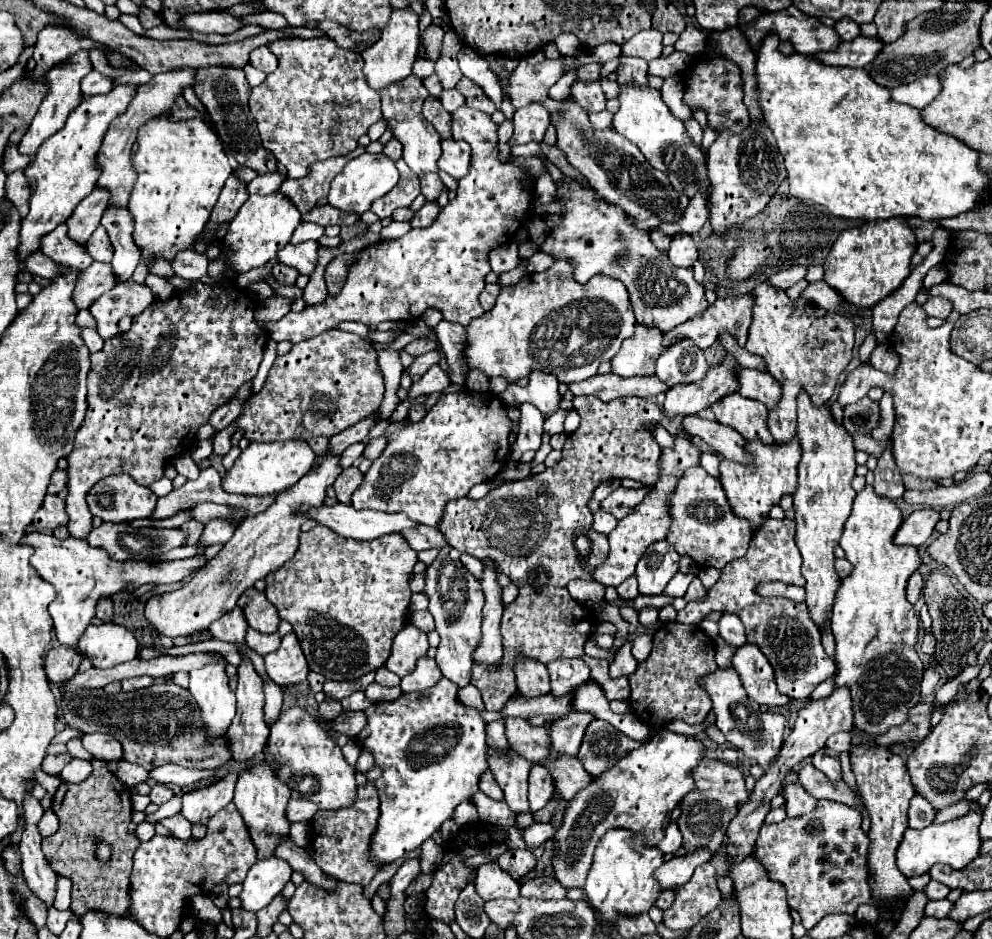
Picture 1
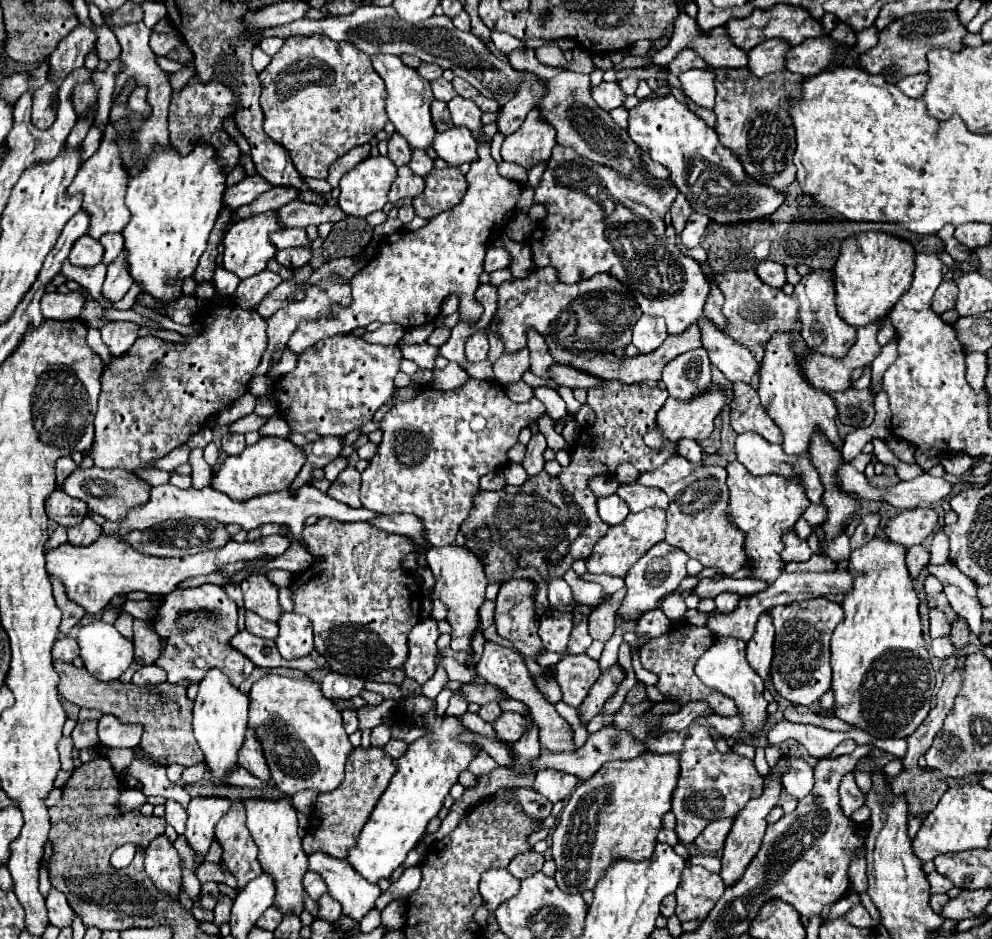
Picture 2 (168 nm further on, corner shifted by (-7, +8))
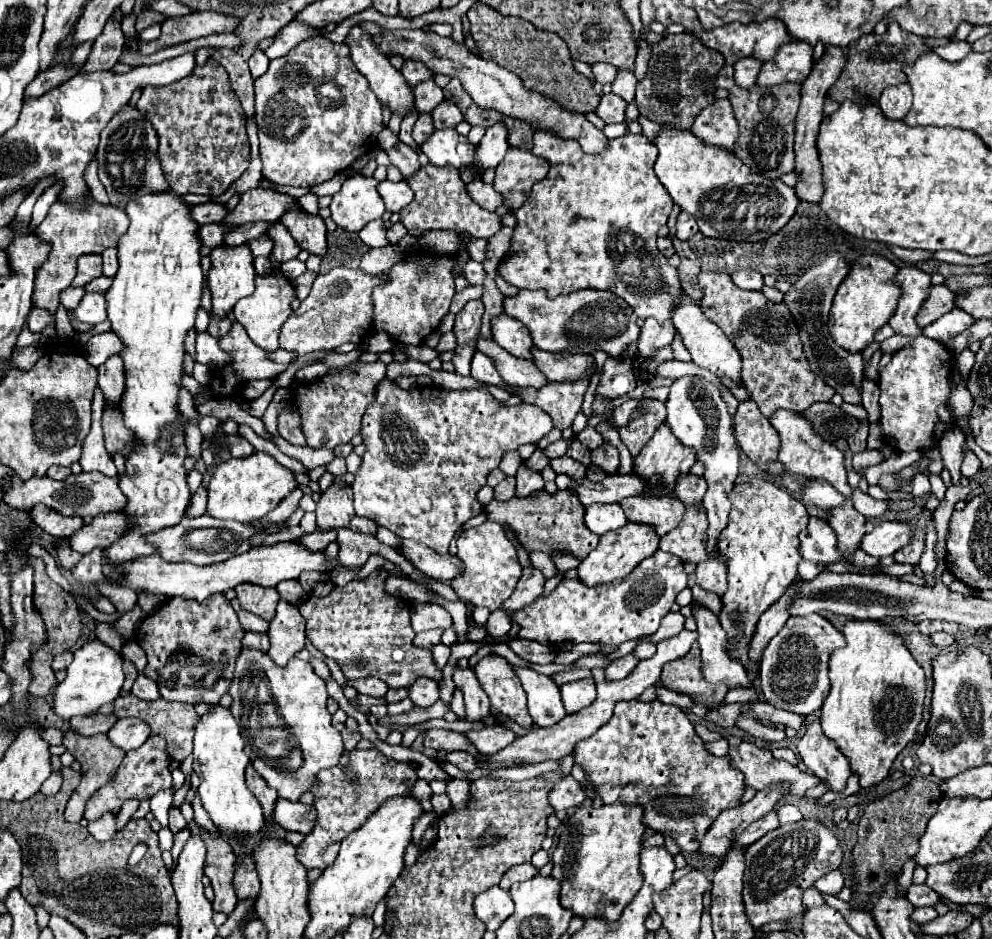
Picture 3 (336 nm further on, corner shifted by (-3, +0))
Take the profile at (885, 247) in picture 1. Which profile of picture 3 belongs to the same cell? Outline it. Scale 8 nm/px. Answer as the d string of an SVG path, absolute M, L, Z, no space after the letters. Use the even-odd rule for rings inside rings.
M869 254L865 260L859 258L851 264L849 274L837 288L833 308L831 308L831 326L829 332L833 340L851 352L861 352L867 344L873 342L873 334L877 328L889 322L897 308L897 300L901 296L901 286L897 286L897 266L879 254Z

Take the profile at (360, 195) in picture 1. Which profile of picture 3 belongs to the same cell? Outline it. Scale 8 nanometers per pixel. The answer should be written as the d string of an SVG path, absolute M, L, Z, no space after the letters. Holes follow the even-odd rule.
M355 174L355 176L347 178L347 180L343 182L341 190L333 196L333 202L331 202L331 206L329 206L333 222L335 222L337 226L349 230L349 232L359 232L367 222L381 218L383 212L385 212L385 206L383 206L381 196L377 194L377 186L379 186L379 182L377 182L373 176Z

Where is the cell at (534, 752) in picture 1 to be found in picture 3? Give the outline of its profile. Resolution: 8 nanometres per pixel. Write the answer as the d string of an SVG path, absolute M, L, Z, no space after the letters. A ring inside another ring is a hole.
M497 724L497 726L485 726L483 730L477 732L467 732L467 738L475 744L475 748L481 754L497 754L497 750L503 750L513 742L517 736L511 728Z

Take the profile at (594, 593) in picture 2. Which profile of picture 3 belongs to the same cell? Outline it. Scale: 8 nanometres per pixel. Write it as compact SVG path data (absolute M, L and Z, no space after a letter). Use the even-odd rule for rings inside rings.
M533 552L533 554L529 554L529 558L531 558L531 564L545 574L545 578L553 578L553 576L559 574L557 568L555 568L555 564L551 562L551 558L549 558L547 554L543 554L543 552L537 552L537 554L535 554L535 552Z

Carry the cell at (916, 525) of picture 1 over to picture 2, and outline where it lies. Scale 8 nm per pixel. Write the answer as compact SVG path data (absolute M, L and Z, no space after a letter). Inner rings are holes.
M913 508L893 516L885 526L885 534L891 542L909 548L915 544L923 544L935 532L935 528L937 514L933 508Z

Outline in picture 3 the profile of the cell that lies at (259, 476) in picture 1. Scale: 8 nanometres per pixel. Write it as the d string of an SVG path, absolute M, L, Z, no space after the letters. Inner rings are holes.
M253 452L249 458L241 460L227 460L215 468L209 480L207 514L221 520L251 522L273 510L295 486L297 480L293 472L265 452Z

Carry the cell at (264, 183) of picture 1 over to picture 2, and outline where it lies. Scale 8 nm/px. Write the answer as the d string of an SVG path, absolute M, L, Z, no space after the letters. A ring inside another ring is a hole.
M247 176L239 184L235 184L235 186L225 190L225 194L223 194L223 208L235 210L235 208L239 208L243 204L251 204L257 196L261 196L269 188L271 186L269 186L269 182L265 182L265 178L259 178L259 176L251 178L251 176Z

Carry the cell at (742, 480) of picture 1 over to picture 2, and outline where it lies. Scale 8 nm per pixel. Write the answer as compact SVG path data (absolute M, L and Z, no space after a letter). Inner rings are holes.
M739 462L727 464L727 486L729 486L729 522L745 532L745 568L751 570L751 578L767 582L771 586L779 574L785 570L785 562L781 558L783 552L783 534L795 530L795 522L803 516L805 508L811 504L805 490L801 490L799 482L789 482L789 478L781 476L751 476Z

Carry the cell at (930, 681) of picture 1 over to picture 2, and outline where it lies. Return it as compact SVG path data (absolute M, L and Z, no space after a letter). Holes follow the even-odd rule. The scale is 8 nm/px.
M935 638L931 646L933 646L933 654L937 658L949 658L953 654L953 650L955 650L955 646L953 646L953 642L949 638Z

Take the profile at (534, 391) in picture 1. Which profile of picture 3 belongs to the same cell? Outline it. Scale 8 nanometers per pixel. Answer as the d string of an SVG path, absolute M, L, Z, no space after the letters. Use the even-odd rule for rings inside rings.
M499 314L497 318L493 318L493 340L505 348L507 352L511 352L517 358L525 358L525 360L533 360L533 342L529 338L529 330L509 318L507 314Z

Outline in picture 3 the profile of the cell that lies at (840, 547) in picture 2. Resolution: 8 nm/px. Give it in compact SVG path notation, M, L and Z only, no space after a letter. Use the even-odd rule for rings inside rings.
M811 516L807 528L799 534L801 540L801 556L805 560L817 564L831 564L841 560L841 552L837 550L837 536L827 520Z

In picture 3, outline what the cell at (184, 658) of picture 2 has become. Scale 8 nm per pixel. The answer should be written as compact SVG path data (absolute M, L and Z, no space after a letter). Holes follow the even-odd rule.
M213 594L205 602L171 598L159 612L141 620L135 640L147 654L143 674L157 682L163 700L217 704L233 684L243 634L231 602L223 594Z

